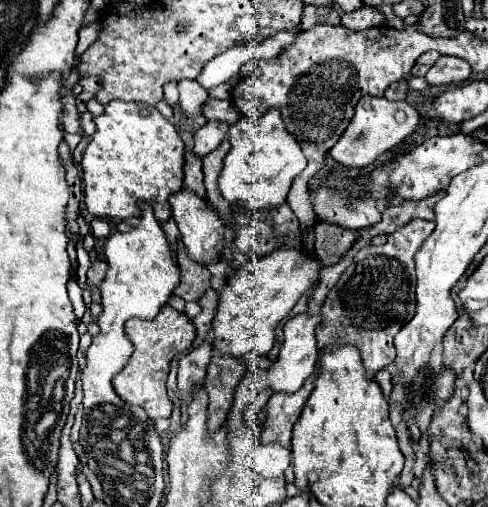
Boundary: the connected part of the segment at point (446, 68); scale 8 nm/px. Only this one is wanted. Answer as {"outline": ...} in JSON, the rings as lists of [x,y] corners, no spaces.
{"outline":[[[442,56],[426,74],[426,80],[430,84],[460,84],[468,80],[472,74],[470,64],[466,60],[454,58],[454,56]]]}

